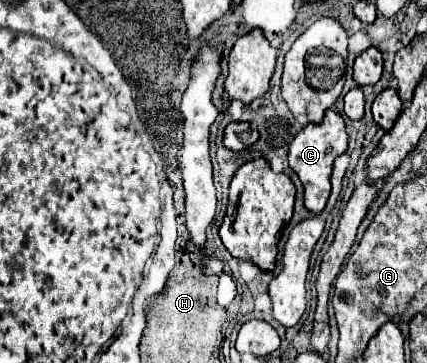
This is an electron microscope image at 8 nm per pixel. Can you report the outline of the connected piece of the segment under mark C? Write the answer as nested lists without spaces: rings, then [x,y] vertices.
[[[327,111],[323,117],[323,123],[319,125],[307,125],[303,131],[299,131],[293,139],[293,143],[289,145],[289,167],[297,173],[297,177],[301,179],[303,187],[305,187],[305,207],[311,213],[321,213],[321,209],[325,207],[327,199],[329,199],[329,191],[331,191],[331,169],[333,169],[333,161],[345,153],[347,149],[347,133],[345,133],[345,123],[343,117],[335,111]]]

